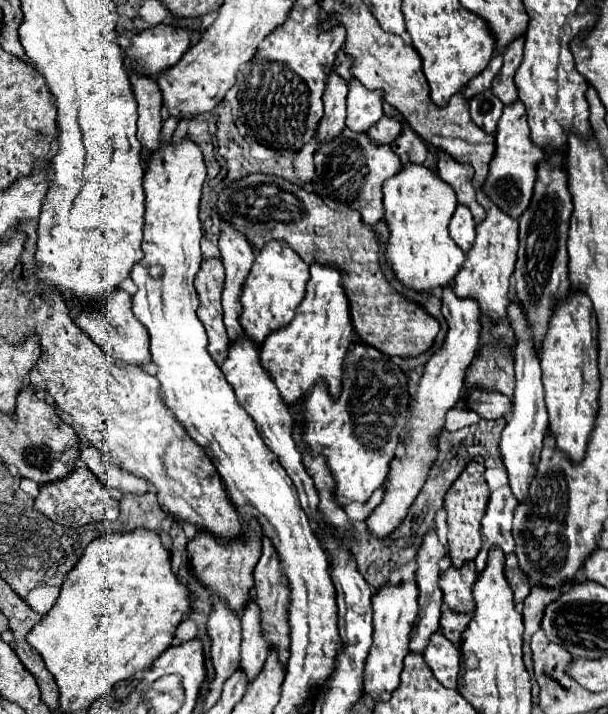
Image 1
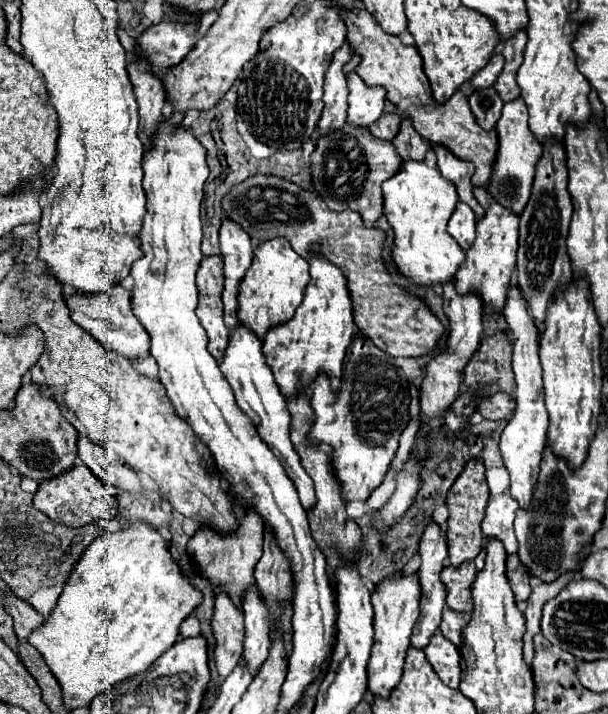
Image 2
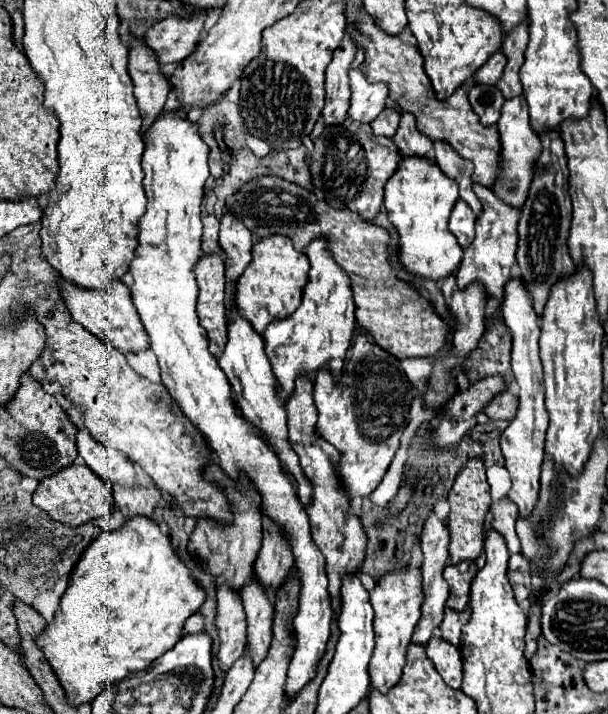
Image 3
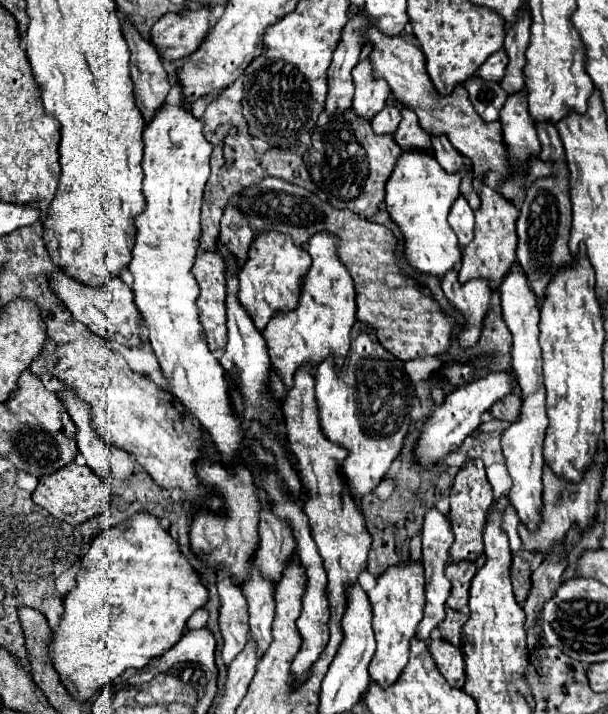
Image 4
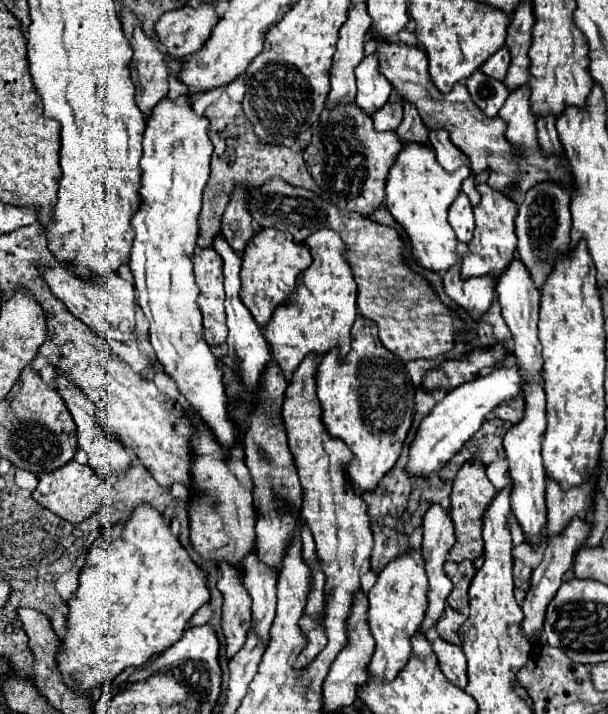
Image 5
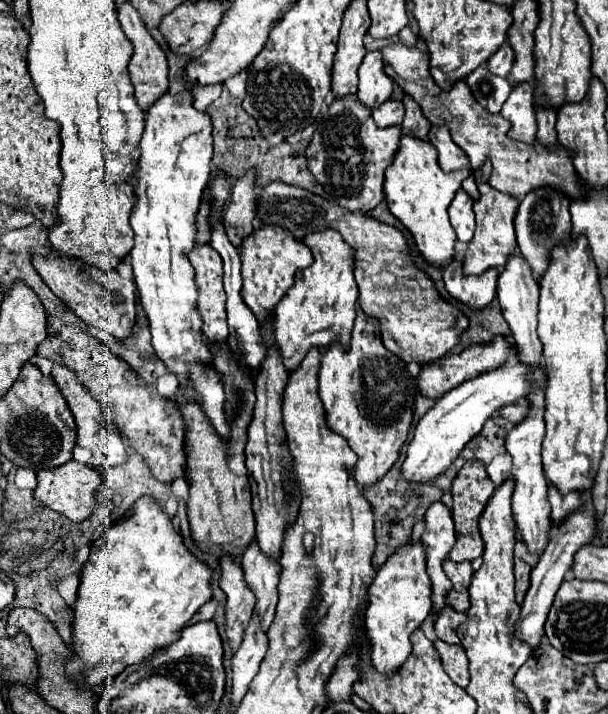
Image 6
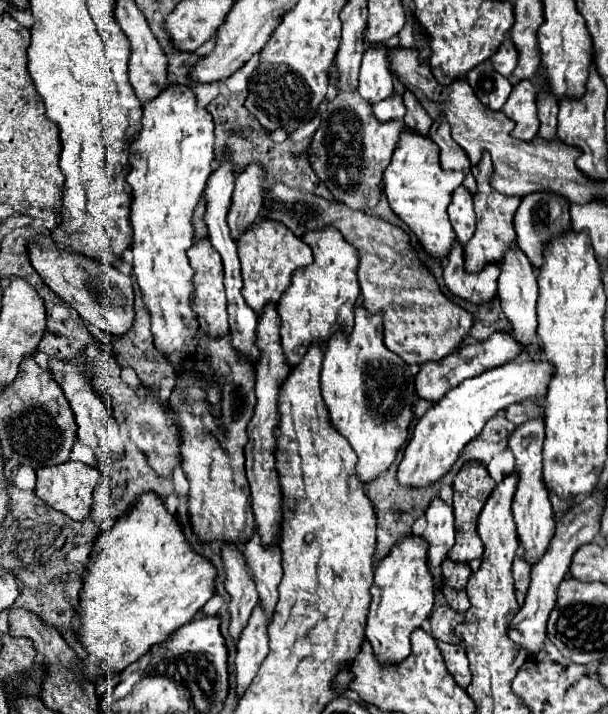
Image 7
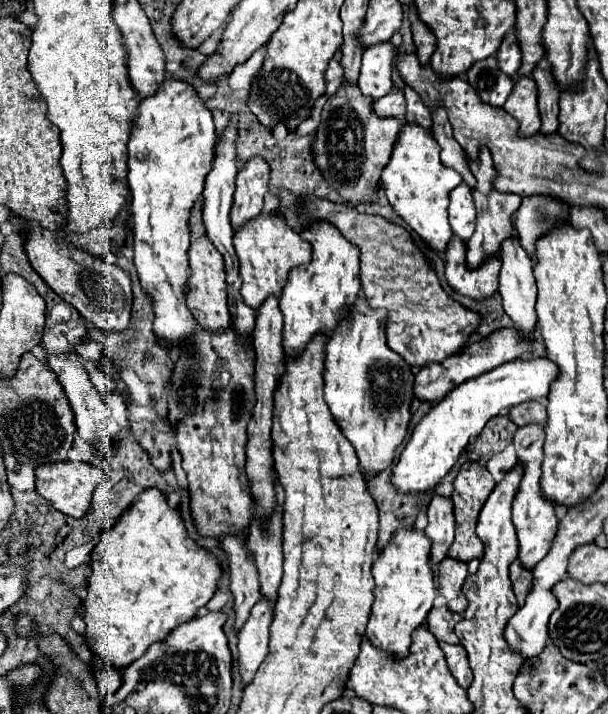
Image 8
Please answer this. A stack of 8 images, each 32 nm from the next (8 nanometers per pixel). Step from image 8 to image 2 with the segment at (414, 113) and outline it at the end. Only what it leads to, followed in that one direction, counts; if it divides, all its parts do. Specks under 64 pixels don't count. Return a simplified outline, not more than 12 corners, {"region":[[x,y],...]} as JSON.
{"region":[[402,120],[392,144],[404,162],[422,162],[430,144]]}

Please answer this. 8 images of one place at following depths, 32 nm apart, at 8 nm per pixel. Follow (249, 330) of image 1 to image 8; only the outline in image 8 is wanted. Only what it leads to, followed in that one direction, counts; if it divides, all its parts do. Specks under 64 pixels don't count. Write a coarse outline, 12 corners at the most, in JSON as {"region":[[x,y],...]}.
{"region":[[280,216],[234,234],[242,298],[280,296],[312,248]]}

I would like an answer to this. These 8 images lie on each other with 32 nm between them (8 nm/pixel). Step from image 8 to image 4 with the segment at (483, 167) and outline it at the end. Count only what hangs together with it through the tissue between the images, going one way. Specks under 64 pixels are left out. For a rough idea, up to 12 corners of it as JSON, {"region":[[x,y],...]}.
{"region":[[478,184],[474,240],[458,282],[482,278],[490,290],[516,262],[518,208]]}

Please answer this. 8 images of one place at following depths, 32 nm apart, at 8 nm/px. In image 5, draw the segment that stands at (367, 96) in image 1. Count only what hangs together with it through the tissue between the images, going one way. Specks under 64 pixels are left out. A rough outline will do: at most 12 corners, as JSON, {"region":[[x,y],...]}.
{"region":[[374,54],[356,66],[354,102],[372,116],[392,86],[380,76]]}

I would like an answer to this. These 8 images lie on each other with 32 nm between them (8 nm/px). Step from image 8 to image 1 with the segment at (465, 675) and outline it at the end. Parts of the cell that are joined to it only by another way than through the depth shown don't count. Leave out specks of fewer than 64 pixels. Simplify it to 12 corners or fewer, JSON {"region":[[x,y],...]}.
{"region":[[432,634],[424,662],[436,680],[456,688],[460,652]]}

